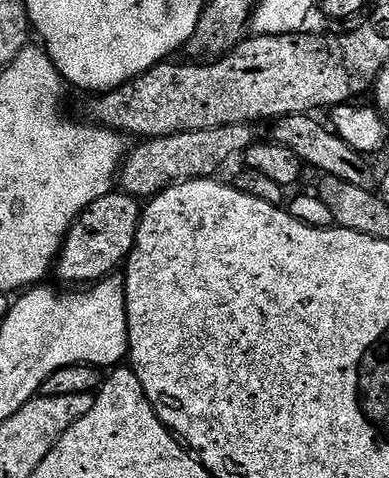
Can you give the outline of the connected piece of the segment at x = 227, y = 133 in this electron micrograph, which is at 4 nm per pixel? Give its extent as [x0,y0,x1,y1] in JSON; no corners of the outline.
[118,125,256,199]

